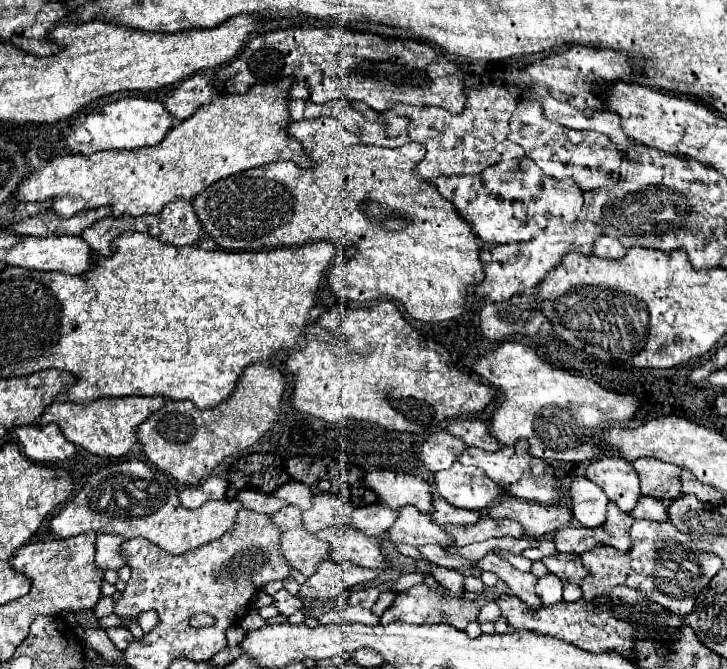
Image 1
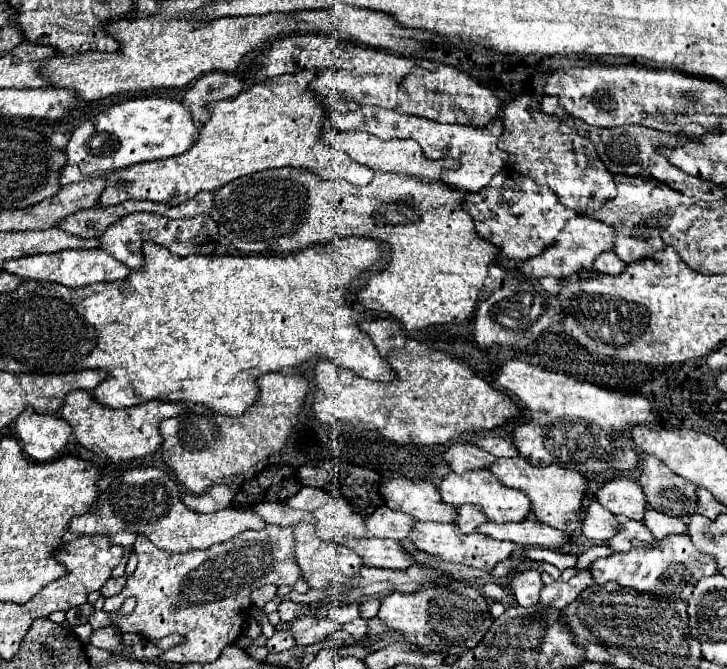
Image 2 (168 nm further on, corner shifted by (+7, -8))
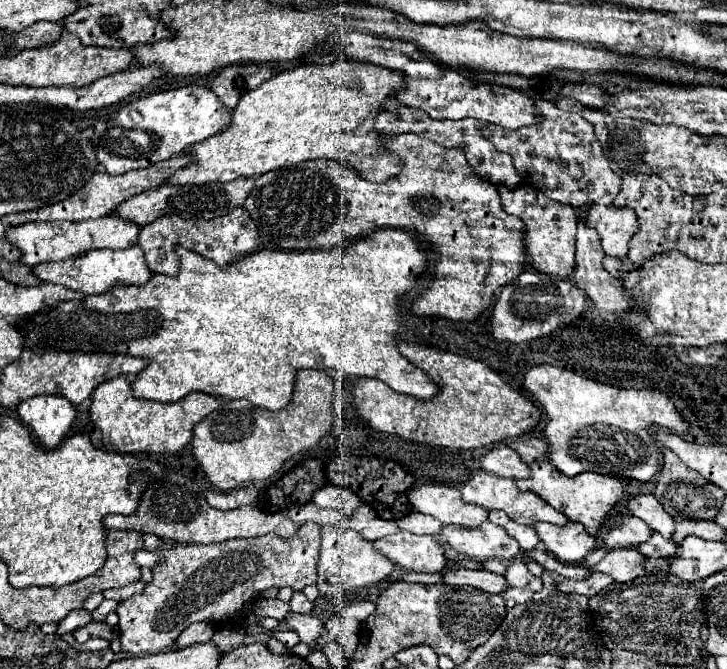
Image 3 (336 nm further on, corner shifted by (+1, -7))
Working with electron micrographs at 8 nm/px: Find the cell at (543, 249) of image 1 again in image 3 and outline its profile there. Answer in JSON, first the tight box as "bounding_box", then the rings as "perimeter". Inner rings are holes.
{"bounding_box":[582,207,638,257],"perimeter":[[[590,207],[586,219],[582,219],[586,227],[596,229],[600,237],[600,245],[610,257],[626,257],[628,241],[638,231],[638,219],[632,209],[618,207]]]}

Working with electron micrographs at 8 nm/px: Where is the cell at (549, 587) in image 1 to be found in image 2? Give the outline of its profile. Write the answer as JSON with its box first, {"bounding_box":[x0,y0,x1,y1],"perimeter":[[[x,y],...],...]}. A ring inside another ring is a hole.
{"bounding_box":[510,570,542,606],"perimeter":[[[524,570],[520,574],[516,574],[510,582],[512,594],[516,596],[516,602],[520,606],[534,606],[538,604],[540,598],[540,590],[542,590],[542,580],[540,580],[540,572],[536,570]]]}

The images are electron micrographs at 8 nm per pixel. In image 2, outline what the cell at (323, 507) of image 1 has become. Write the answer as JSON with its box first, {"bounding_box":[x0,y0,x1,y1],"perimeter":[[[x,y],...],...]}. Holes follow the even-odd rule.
{"bounding_box":[314,498,366,542],"perimeter":[[[332,498],[326,506],[314,512],[316,534],[322,540],[346,542],[352,538],[366,538],[364,518],[352,508],[346,498]]]}

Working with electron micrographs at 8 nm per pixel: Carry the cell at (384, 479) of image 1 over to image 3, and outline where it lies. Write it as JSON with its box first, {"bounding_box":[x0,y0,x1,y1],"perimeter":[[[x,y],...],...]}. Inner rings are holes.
{"bounding_box":[406,483,488,527],"perimeter":[[[428,483],[412,485],[406,497],[416,511],[432,515],[442,525],[478,527],[488,517],[488,511],[484,507],[464,503],[460,499],[460,491],[452,487],[428,485]]]}

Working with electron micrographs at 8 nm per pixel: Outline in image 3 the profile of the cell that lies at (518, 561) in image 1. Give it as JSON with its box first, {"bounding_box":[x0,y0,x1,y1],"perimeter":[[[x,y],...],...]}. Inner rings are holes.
{"bounding_box":[438,521,520,559],"perimeter":[[[484,521],[480,527],[452,527],[446,525],[438,533],[442,543],[448,543],[456,553],[486,559],[514,559],[520,551],[516,539],[512,539],[502,527]]]}

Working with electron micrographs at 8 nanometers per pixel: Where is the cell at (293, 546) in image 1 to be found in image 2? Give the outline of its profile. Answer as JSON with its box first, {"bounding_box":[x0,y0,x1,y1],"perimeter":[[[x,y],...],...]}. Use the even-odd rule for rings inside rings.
{"bounding_box":[294,522,364,588],"perimeter":[[[302,522],[302,524],[294,526],[294,534],[296,534],[296,560],[298,560],[300,568],[302,568],[304,580],[312,588],[334,586],[334,584],[338,584],[338,578],[342,580],[342,578],[352,578],[352,576],[360,574],[360,568],[364,566],[362,558],[354,550],[350,550],[350,548],[346,548],[342,544],[318,538],[312,524]]]}

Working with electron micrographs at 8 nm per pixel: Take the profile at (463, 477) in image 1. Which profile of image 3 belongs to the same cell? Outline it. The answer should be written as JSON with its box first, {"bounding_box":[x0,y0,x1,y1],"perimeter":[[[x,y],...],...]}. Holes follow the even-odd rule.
{"bounding_box":[462,471,568,525],"perimeter":[[[478,471],[468,483],[464,483],[462,487],[462,499],[466,503],[474,503],[480,505],[484,509],[502,509],[510,519],[514,519],[516,523],[524,523],[524,525],[532,525],[536,521],[548,521],[554,525],[566,523],[568,519],[564,519],[564,515],[560,515],[554,507],[550,507],[548,503],[544,503],[544,499],[540,499],[536,493],[532,491],[520,491],[516,489],[514,479],[504,479],[504,477],[496,477],[496,475],[488,475],[486,471]]]}

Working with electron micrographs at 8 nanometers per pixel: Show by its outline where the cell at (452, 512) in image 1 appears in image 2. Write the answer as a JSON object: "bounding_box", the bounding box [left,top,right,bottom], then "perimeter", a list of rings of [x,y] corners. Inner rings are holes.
{"bounding_box":[456,504,488,532],"perimeter":[[[474,504],[458,508],[458,522],[456,522],[456,526],[460,528],[460,532],[476,532],[476,528],[480,524],[484,524],[484,522],[488,522],[488,518],[482,512],[482,508],[478,508]]]}

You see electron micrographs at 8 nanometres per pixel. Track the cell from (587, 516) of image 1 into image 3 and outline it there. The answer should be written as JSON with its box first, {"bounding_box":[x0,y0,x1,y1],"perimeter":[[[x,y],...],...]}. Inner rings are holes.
{"bounding_box":[604,515,650,549],"perimeter":[[[618,515],[610,529],[604,535],[604,547],[606,549],[616,549],[616,547],[636,547],[638,543],[646,541],[650,535],[650,527],[634,517],[634,515]]]}

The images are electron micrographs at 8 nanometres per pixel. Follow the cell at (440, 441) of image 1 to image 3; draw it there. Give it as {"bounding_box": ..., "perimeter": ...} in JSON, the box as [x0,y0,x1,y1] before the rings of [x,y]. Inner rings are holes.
{"bounding_box":[480,445,528,477],"perimeter":[[[498,445],[480,457],[480,465],[484,471],[500,477],[526,477],[528,465],[516,457],[516,451],[508,449],[508,445]]]}

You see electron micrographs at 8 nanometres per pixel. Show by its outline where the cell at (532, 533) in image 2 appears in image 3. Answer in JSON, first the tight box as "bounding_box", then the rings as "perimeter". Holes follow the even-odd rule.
{"bounding_box":[534,521,596,563],"perimeter":[[[568,521],[566,525],[552,523],[534,523],[534,531],[540,537],[540,543],[546,551],[554,553],[564,563],[580,563],[594,549],[596,539],[580,527],[580,523]]]}

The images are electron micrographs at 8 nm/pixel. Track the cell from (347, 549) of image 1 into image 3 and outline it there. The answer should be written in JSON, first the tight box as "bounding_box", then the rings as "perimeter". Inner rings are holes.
{"bounding_box":[372,533,448,573],"perimeter":[[[394,533],[386,535],[372,543],[384,557],[406,571],[424,571],[438,573],[448,563],[442,547],[432,535],[414,535],[414,533]]]}

